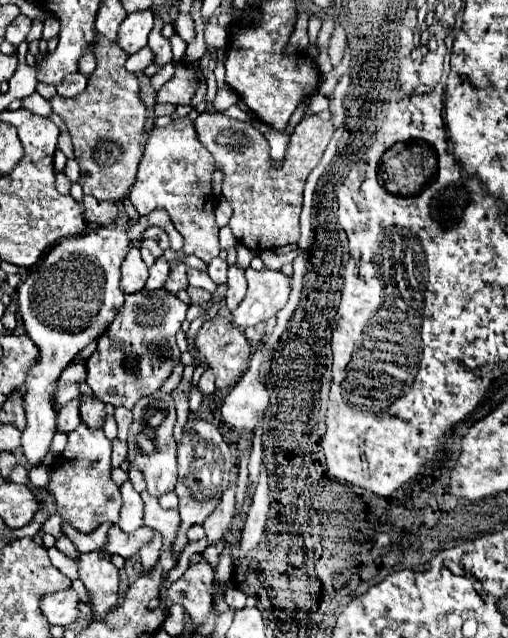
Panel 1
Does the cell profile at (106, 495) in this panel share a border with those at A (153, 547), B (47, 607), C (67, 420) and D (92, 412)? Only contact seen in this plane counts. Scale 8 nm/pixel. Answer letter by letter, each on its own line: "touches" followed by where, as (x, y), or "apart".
A: apart
B: apart
C: touches (75, 428)
D: touches (89, 427)

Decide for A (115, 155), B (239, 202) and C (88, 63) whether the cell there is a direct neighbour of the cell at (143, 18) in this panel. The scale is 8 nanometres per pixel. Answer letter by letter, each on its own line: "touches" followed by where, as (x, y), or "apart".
A: touches (121, 47)
B: apart
C: apart

